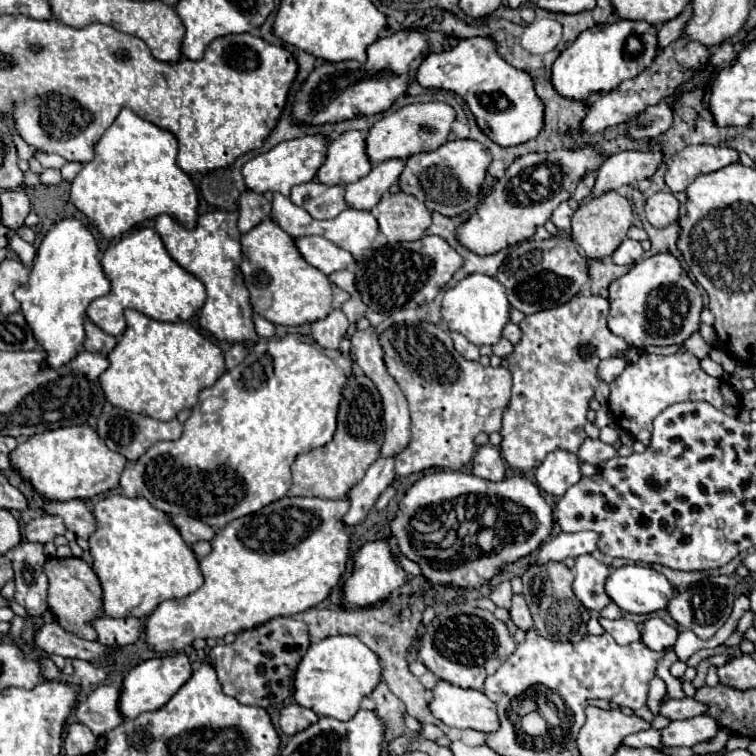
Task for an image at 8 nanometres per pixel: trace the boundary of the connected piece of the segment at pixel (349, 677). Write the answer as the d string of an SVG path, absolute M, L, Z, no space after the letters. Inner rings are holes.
M354 635L328 637L320 643L312 643L308 653L302 657L294 677L294 701L316 711L316 715L348 721L358 713L360 701L374 691L380 679L380 659L360 639Z

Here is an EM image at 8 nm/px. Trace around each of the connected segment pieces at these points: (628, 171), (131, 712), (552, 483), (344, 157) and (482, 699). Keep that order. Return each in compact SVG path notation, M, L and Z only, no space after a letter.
M660 149L654 151L622 151L618 155L610 155L604 159L598 169L596 185L592 195L602 195L612 189L620 189L622 185L634 185L640 179L648 179L662 165L664 153Z
M176 653L176 655L166 655L166 657L154 657L148 661L142 661L136 665L124 679L122 685L122 695L120 695L120 711L124 717L134 719L136 715L144 711L156 711L164 707L170 697L190 679L192 675L192 665L186 653Z
M556 449L548 453L536 471L538 487L556 497L564 495L568 487L580 481L580 477L580 459L576 457L576 453L570 453L566 449Z
M346 131L326 151L326 161L320 167L316 179L320 183L354 183L372 169L372 161L366 153L366 135L362 131Z
M438 681L432 693L434 701L430 703L430 711L446 725L458 729L478 729L484 733L498 731L500 723L496 703L482 691L462 689L452 683Z

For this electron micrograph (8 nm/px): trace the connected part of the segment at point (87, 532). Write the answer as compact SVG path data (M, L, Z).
M34 495L34 499L38 501L38 505L48 511L50 515L58 515L64 519L66 527L76 533L82 539L90 539L90 535L98 529L96 517L94 513L86 507L84 501L80 499L72 499L72 501L44 501L38 495Z

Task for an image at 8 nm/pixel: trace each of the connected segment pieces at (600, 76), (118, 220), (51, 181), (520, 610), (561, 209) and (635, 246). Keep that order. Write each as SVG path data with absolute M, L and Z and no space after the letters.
M618 19L610 25L596 25L580 33L578 39L570 43L554 61L552 85L560 95L568 99L588 99L596 91L612 91L622 81L634 79L640 71L648 69L654 63L656 55L658 55L658 25L650 25L646 21L628 21L628 19Z
M122 109L118 119L112 123L112 127L102 135L100 143L96 145L96 157L84 165L84 169L76 175L70 189L70 199L96 227L98 231L112 239L120 237L132 227L140 225L146 219L154 219L162 213L172 215L182 227L194 229L198 219L198 191L192 183L192 179L176 165L176 153L178 153L178 141L176 137L156 127L154 123L138 117L130 109Z
M44 169L44 173L40 175L40 181L44 185L58 185L58 183L62 183L60 169Z
M514 595L512 597L512 607L510 607L510 615L512 615L512 621L518 629L522 631L528 631L532 627L532 617L530 617L530 611L528 611L528 605L524 601L522 595Z
M564 201L564 203L560 203L560 205L554 209L554 213L552 213L552 223L554 223L558 229L570 233L570 219L572 219L572 215L574 215L574 209L568 205L568 201Z
M624 239L624 241L620 243L620 247L612 253L612 261L614 261L616 265L632 265L632 263L636 263L642 255L644 255L644 251L642 251L642 247L640 247L638 241Z

